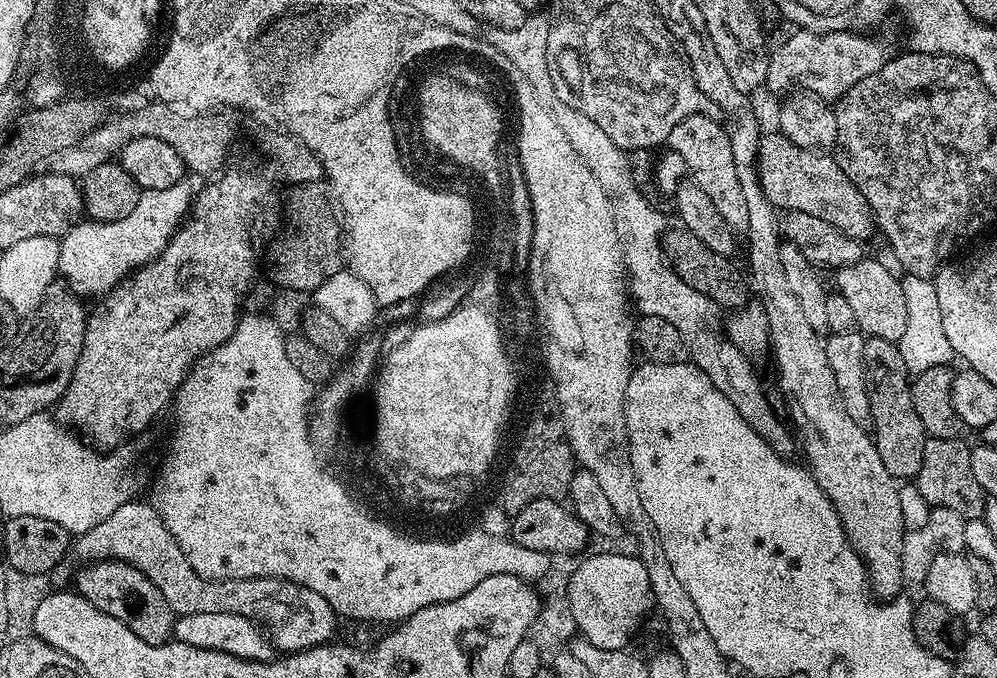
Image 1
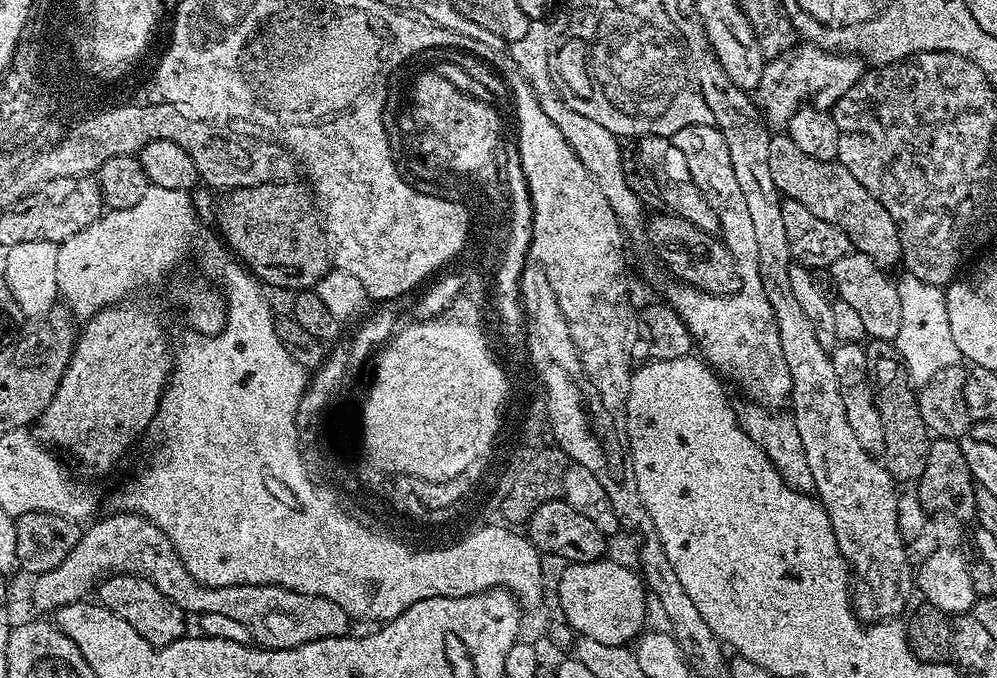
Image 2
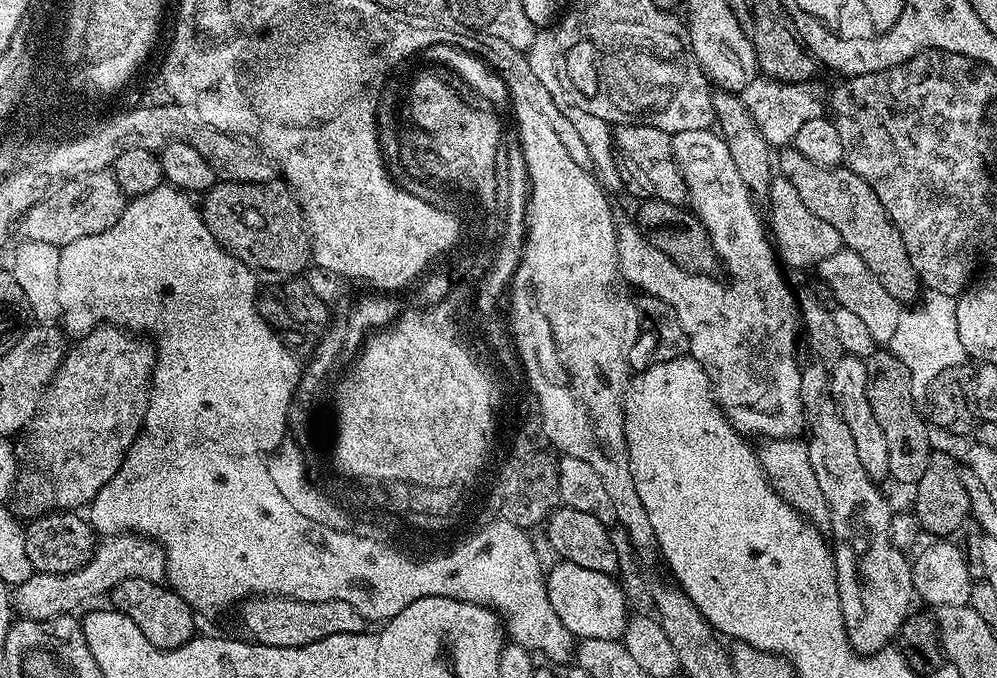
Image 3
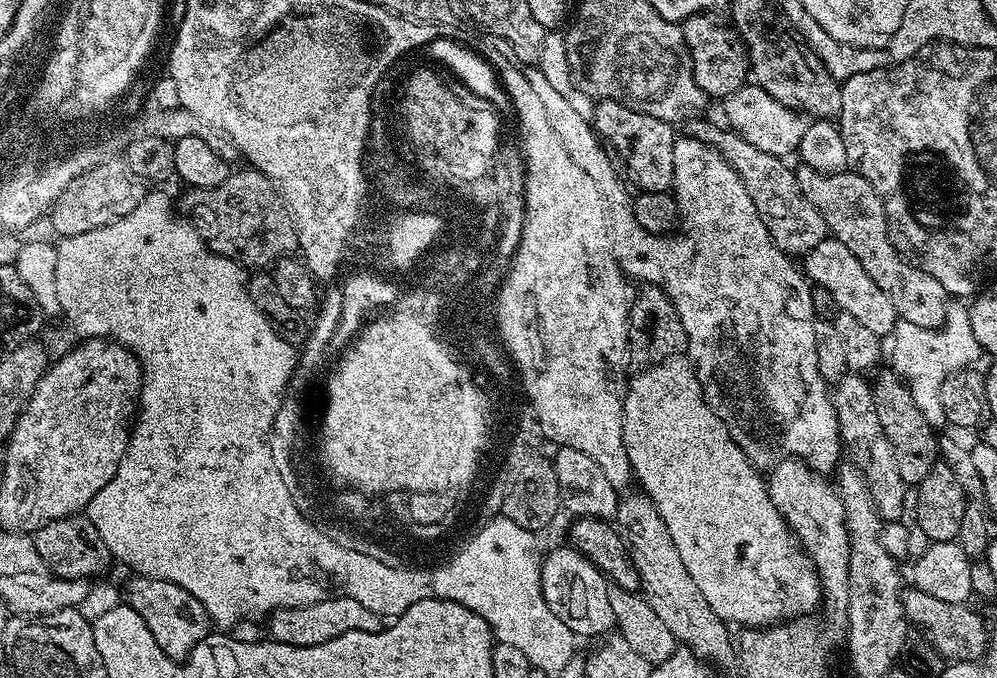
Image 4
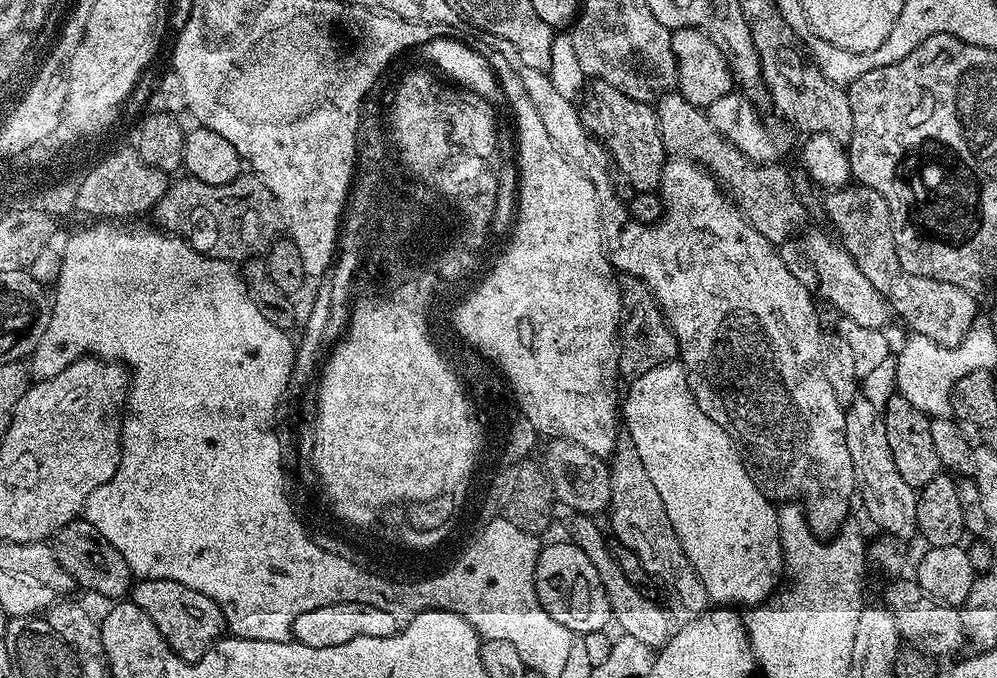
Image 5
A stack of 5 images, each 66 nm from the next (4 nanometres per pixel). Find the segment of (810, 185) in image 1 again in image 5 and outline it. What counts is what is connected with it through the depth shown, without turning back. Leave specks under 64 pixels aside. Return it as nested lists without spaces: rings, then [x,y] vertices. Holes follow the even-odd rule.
[[[849,182],[842,188],[831,189],[825,196],[828,197],[824,200],[824,212],[832,219],[832,224],[836,227],[835,235],[839,238],[843,248],[854,258],[858,270],[862,270],[862,274],[866,274],[866,278],[870,278],[870,282],[874,282],[874,290],[882,293],[890,305],[891,311],[895,315],[897,312],[909,324],[909,329],[913,333],[925,335],[926,338],[933,339],[942,347],[954,347],[962,342],[965,334],[974,327],[972,319],[976,316],[977,297],[953,284],[922,278],[918,274],[910,274],[904,269],[896,253],[896,233],[892,227],[892,217],[886,198],[882,198],[882,194],[878,194],[878,190],[855,182]]]

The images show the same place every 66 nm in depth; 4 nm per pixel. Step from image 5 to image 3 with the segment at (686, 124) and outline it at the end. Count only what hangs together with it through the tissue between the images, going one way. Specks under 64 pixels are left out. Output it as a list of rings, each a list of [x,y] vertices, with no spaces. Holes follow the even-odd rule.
[[[773,175],[772,182],[768,186],[766,203],[768,203],[766,220],[770,225],[775,247],[778,249],[779,259],[787,267],[789,264],[792,268],[815,269],[826,258],[830,258],[830,254],[840,251],[842,245],[838,230],[834,230],[830,222],[818,218],[818,214],[808,209],[806,202],[802,202],[798,190],[794,190],[794,186],[786,176]]]

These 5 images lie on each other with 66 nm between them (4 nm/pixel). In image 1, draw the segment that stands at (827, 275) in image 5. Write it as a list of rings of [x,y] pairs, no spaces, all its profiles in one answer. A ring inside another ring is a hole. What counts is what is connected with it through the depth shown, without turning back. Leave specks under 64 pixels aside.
[[[865,258],[839,269],[835,276],[835,291],[854,306],[855,327],[859,331],[893,342],[902,338],[906,327],[906,303],[899,275],[895,276],[882,261]]]

